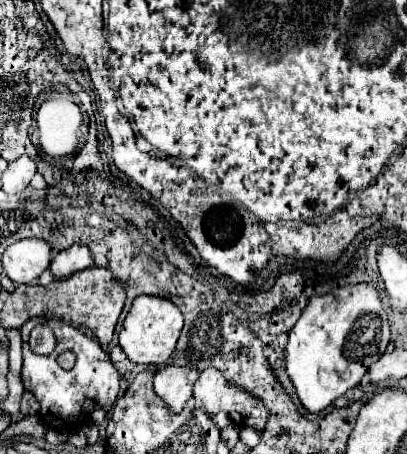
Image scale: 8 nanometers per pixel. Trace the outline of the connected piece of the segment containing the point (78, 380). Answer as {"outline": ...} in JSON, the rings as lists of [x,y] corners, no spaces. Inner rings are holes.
{"outline":[[[30,318],[22,328],[22,338],[24,338],[22,384],[40,402],[40,418],[46,426],[50,426],[58,432],[72,432],[76,428],[82,428],[90,420],[90,412],[96,406],[102,406],[106,412],[112,408],[112,404],[116,402],[116,394],[118,394],[122,376],[114,368],[110,356],[102,350],[102,346],[94,338],[86,336],[82,330],[78,330],[72,324],[58,320],[58,318],[48,318],[46,324],[56,334],[56,348],[48,356],[34,354],[28,346],[28,336],[30,336],[30,330],[36,326],[36,318]],[[66,350],[74,350],[76,358],[78,358],[72,370],[62,370],[56,362],[56,358]]]}

